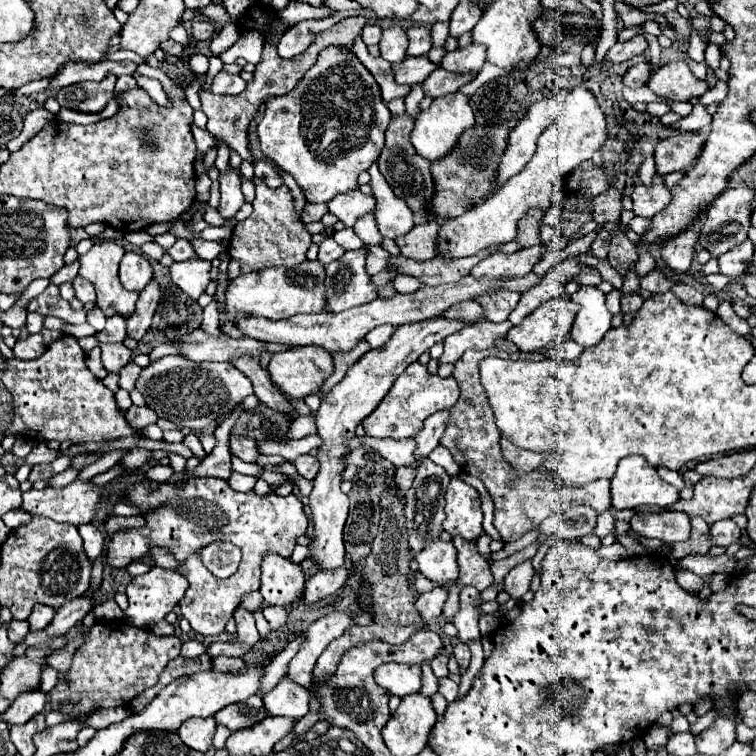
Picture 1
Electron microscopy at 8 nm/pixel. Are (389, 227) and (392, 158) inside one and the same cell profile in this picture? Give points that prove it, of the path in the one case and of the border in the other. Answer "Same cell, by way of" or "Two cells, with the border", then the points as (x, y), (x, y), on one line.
Two cells, with the border (376, 162), (382, 176), (386, 178), (388, 184), (392, 187), (394, 194), (402, 198), (413, 210), (416, 222)

